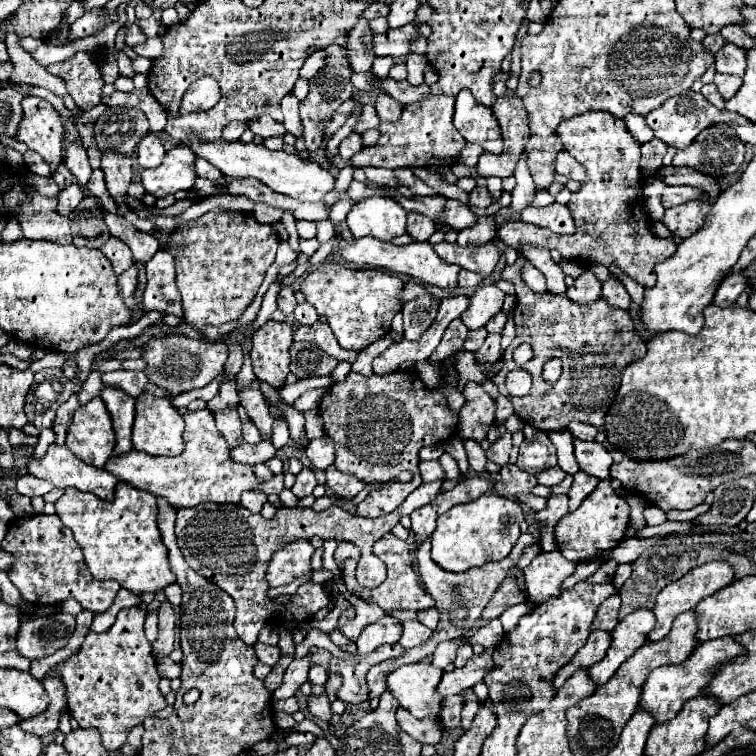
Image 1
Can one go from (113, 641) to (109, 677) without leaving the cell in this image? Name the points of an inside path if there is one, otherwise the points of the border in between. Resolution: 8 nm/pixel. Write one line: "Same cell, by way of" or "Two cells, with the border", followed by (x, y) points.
Same cell, by way of (109, 660)

